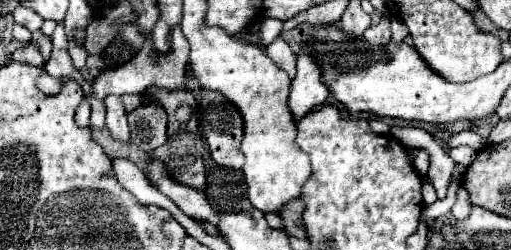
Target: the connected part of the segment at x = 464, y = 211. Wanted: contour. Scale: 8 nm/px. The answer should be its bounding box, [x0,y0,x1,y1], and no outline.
[452,187,472,221]

